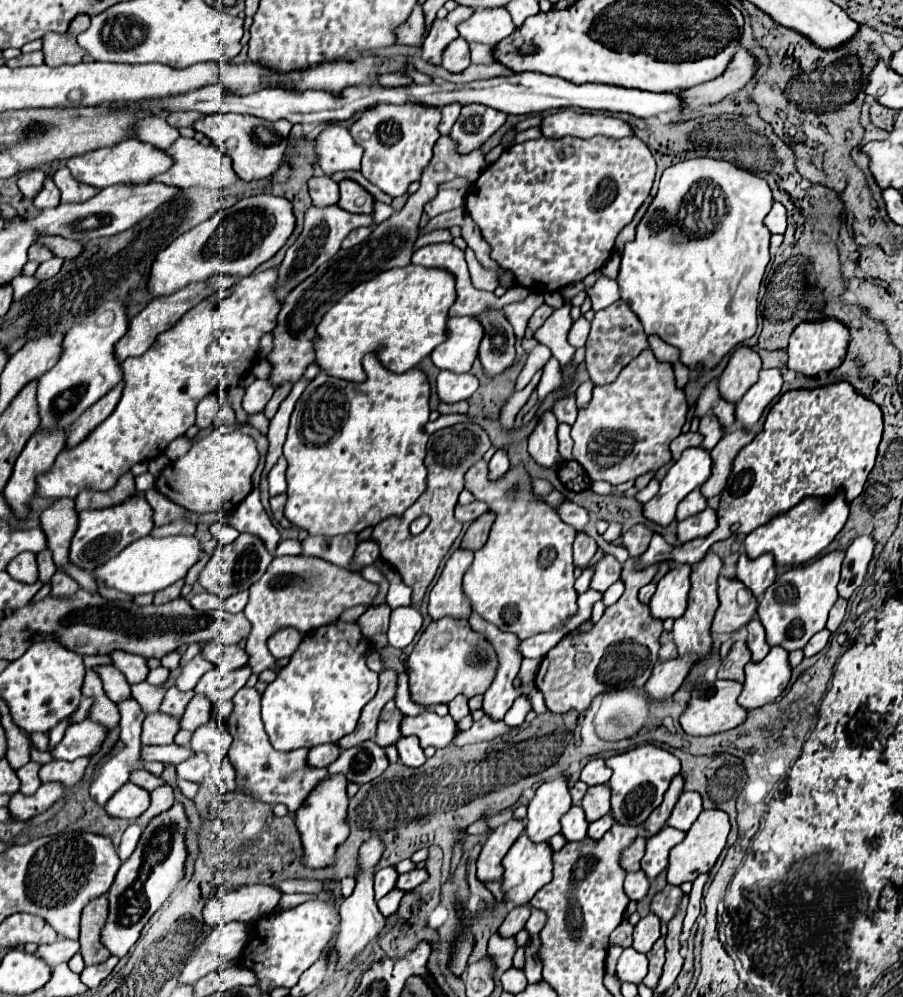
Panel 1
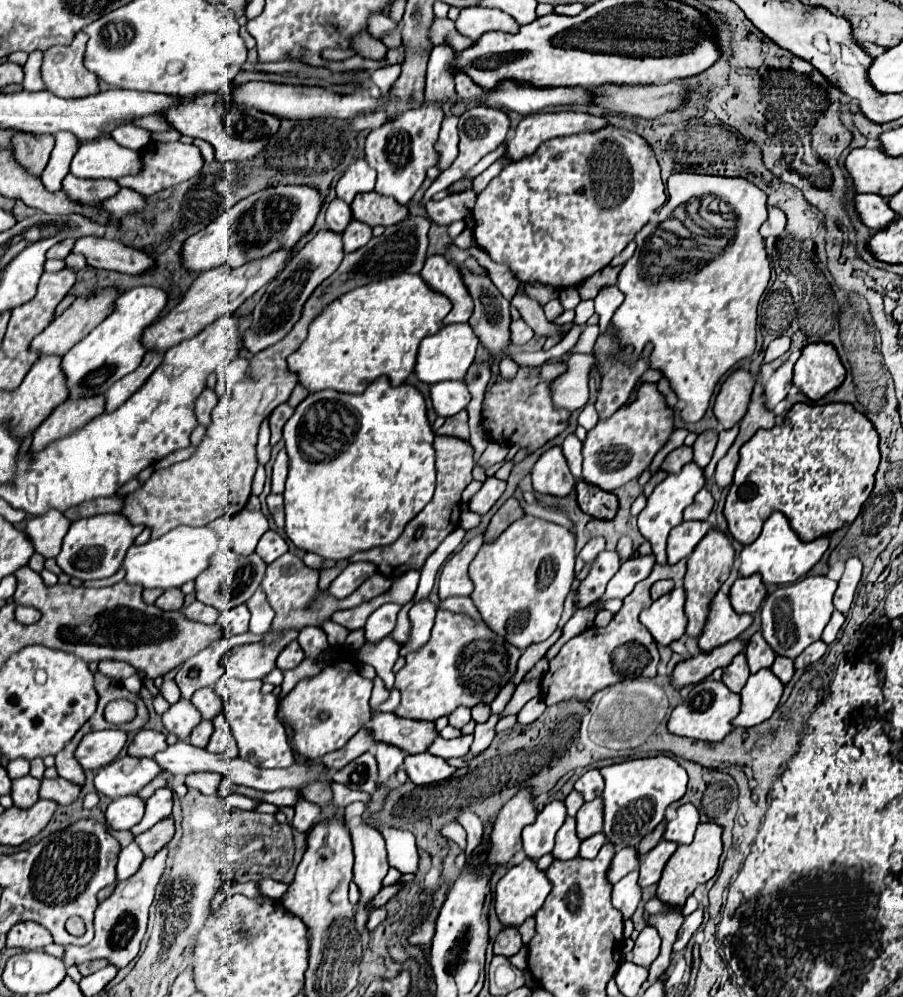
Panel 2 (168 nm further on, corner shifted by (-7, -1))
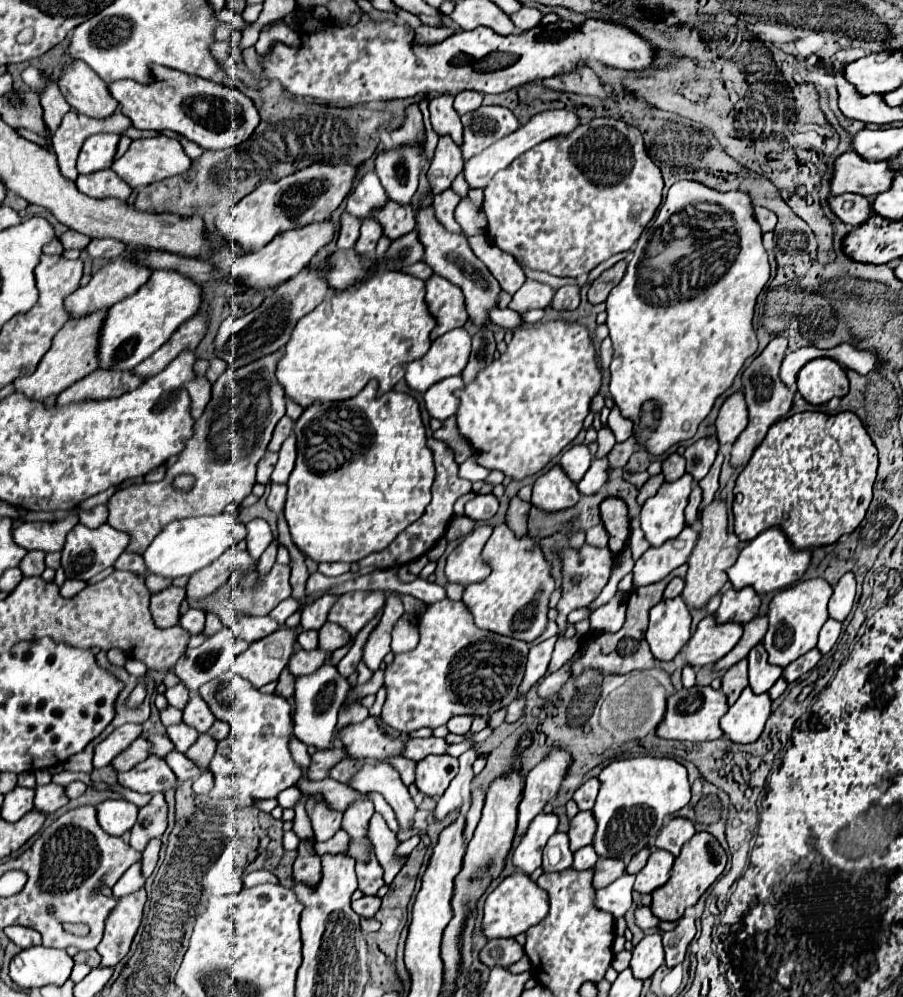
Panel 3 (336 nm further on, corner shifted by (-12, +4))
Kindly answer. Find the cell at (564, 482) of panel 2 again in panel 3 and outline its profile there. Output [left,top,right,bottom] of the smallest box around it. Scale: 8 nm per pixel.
[532,466,580,514]

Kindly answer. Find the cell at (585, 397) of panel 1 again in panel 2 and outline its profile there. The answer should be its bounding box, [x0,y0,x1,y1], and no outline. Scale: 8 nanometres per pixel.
[579,403,599,431]

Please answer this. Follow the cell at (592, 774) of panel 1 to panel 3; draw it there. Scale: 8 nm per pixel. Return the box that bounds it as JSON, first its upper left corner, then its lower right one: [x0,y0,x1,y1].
[574,778,598,810]

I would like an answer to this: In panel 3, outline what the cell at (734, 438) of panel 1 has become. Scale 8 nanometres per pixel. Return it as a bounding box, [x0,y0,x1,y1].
[732,338,794,466]

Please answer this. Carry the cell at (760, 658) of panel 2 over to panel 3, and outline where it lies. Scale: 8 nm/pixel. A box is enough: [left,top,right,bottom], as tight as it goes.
[748,644,780,694]

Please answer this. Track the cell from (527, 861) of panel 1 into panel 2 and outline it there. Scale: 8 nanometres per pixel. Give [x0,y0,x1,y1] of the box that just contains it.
[495,857,551,927]

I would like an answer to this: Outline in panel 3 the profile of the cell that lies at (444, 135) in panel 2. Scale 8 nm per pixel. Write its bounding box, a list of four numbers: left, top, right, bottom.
[428,138,464,194]

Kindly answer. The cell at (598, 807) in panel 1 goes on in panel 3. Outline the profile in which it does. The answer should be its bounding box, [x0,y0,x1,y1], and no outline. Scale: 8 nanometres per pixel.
[568,812,594,852]

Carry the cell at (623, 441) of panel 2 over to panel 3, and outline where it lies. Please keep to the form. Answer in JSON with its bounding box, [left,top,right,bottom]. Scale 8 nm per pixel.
[578,458,608,496]

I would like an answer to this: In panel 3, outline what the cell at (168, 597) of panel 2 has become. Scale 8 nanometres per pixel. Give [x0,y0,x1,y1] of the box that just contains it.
[150,586,186,628]

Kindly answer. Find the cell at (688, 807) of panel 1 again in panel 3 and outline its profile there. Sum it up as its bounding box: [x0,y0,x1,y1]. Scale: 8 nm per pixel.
[656,818,694,856]

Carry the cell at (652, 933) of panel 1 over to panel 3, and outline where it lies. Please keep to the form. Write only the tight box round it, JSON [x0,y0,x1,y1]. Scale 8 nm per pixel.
[630,932,664,980]

